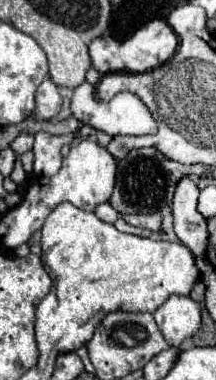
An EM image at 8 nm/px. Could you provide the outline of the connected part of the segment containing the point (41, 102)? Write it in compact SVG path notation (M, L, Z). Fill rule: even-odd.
M50 79L42 81L42 85L36 91L36 107L32 111L32 117L38 121L48 121L58 115L60 107L62 107L62 97L58 93L58 87Z

